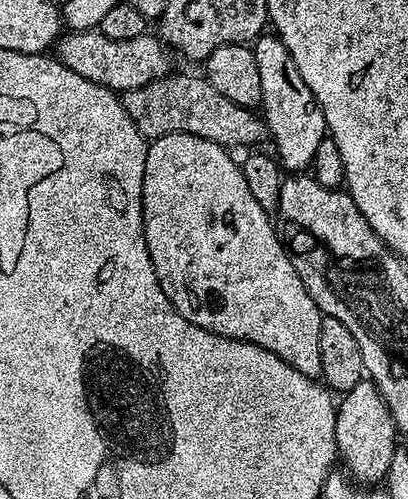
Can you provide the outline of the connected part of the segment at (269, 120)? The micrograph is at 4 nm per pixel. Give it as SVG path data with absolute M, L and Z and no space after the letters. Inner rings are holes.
M270 32L263 33L253 43L252 49L256 56L256 69L260 72L260 114L272 142L274 138L276 157L283 171L309 171L313 167L316 150L328 136L324 112L312 96L308 84L304 84L304 76L300 76L296 60L292 60L288 48L284 48L278 37Z

